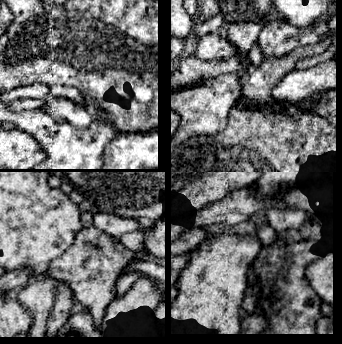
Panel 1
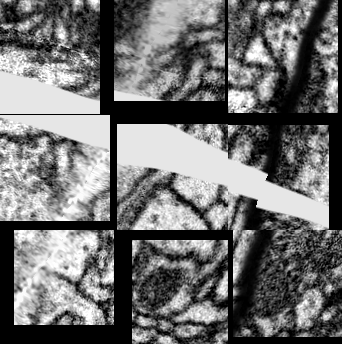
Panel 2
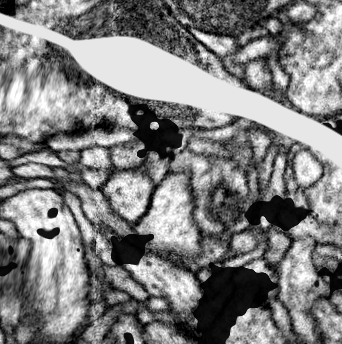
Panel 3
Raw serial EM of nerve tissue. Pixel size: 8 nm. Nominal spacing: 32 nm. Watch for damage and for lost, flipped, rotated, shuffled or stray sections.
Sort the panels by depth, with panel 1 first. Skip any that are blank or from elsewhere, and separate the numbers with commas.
1, 2, 3

